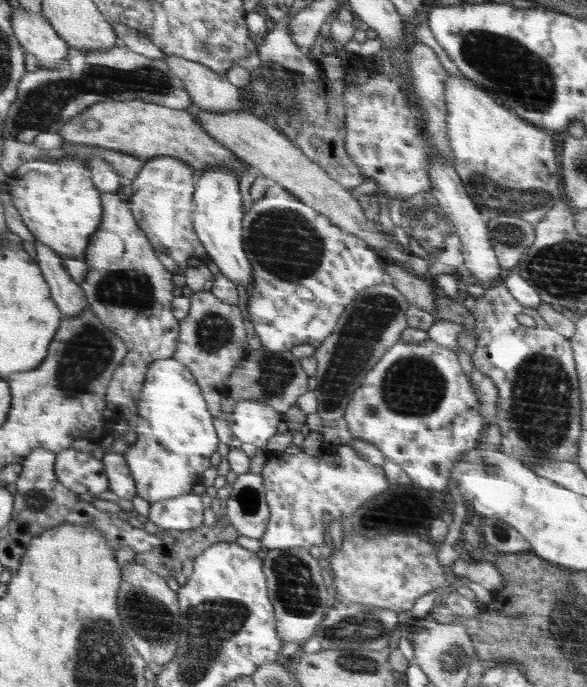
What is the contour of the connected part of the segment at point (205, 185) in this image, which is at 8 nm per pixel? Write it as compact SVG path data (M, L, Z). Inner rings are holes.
M220 165L210 166L198 178L198 194L193 194L193 197L193 202L198 202L198 222L193 222L193 228L198 230L198 239L209 251L209 260L218 266L220 275L226 276L232 284L252 290L255 276L252 262L245 248L242 248L242 218L245 216L235 172Z

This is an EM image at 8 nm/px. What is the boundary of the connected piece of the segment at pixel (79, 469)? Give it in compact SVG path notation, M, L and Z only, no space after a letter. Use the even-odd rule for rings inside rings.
M77 445L57 453L56 473L61 483L78 495L90 493L106 497L110 492L105 462Z

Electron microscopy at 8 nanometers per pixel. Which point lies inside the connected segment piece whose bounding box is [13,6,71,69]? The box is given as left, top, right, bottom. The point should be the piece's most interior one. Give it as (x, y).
(34, 32)

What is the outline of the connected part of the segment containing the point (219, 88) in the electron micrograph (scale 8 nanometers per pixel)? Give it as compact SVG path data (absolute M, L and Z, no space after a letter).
M166 54L162 59L168 63L172 73L185 83L193 106L218 114L244 111L238 88L226 80L226 75L190 59Z

